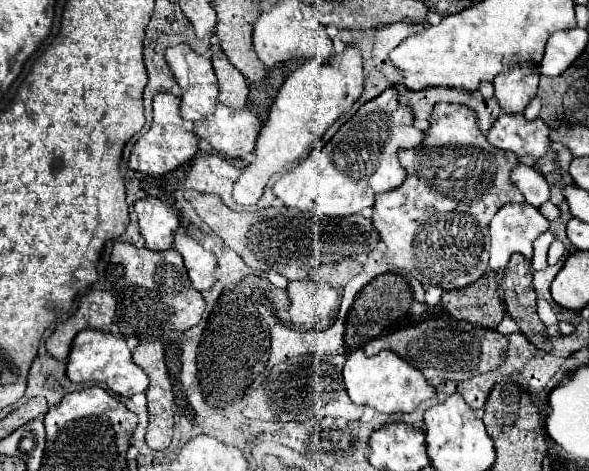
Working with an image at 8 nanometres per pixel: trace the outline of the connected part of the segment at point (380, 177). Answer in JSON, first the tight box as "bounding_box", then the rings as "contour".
{"bounding_box":[274,87,424,215],"contour":[[[396,87],[386,89],[376,99],[364,103],[354,117],[350,117],[348,123],[344,123],[338,133],[320,149],[314,149],[306,159],[296,163],[292,169],[288,169],[276,183],[274,183],[274,195],[284,201],[286,207],[296,207],[300,211],[316,213],[316,215],[352,215],[360,213],[374,205],[374,195],[384,193],[390,189],[396,189],[404,179],[406,171],[402,169],[398,161],[398,147],[414,147],[422,143],[424,131],[418,131],[414,127],[414,115],[408,107],[400,107],[396,101]]]}

